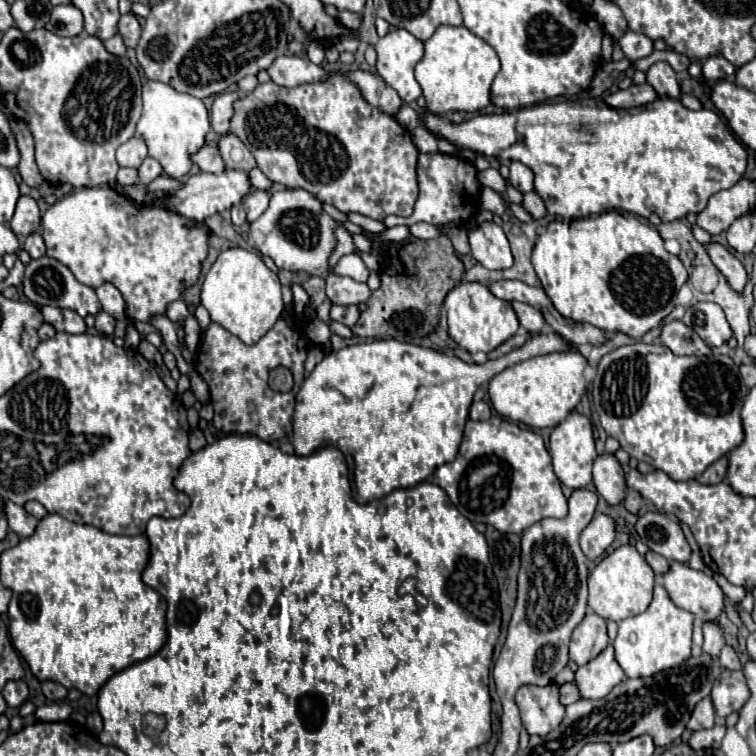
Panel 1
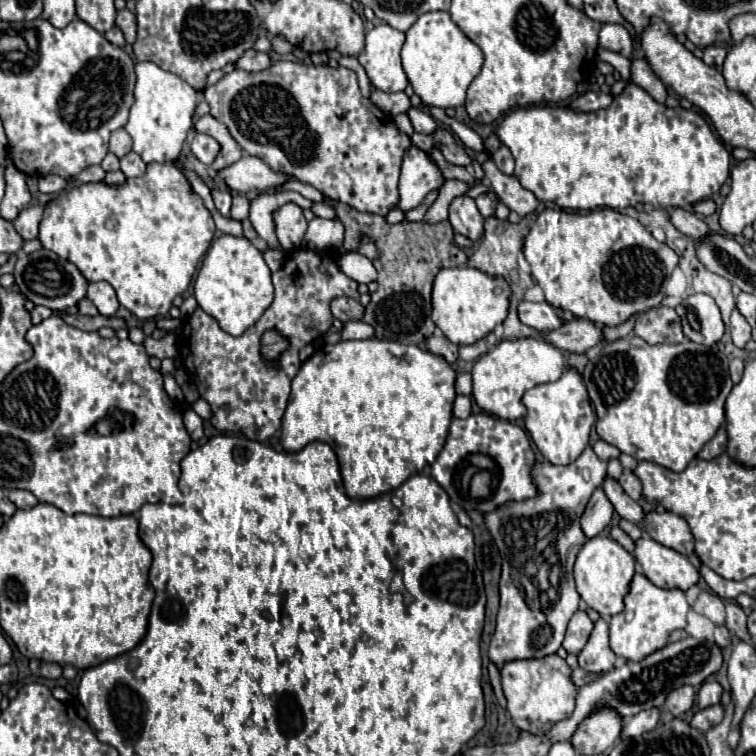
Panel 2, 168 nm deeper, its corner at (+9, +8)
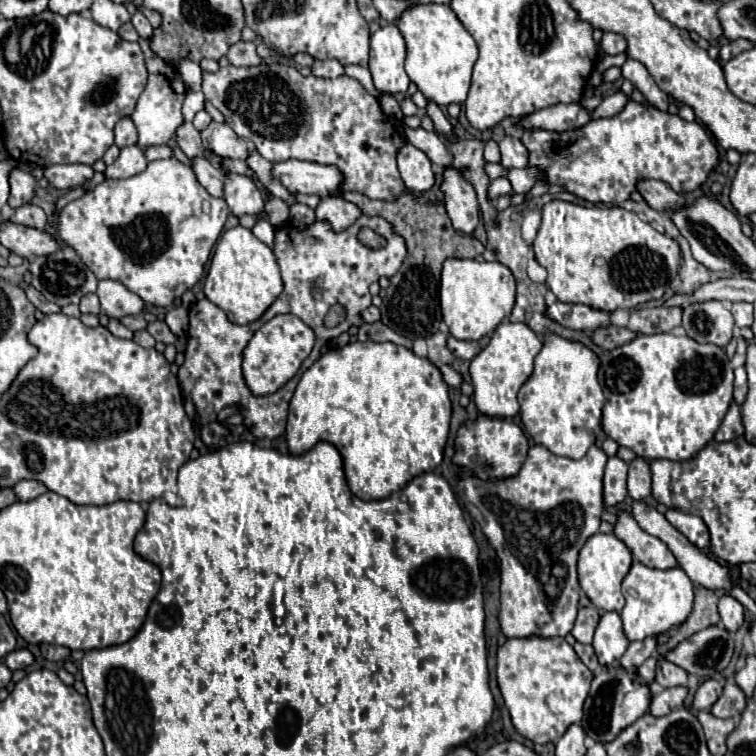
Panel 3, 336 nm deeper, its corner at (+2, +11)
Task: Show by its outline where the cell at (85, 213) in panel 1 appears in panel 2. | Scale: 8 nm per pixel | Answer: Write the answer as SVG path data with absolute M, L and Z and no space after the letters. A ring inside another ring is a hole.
M150 163L142 177L126 179L122 185L106 185L102 181L78 183L52 199L44 209L38 239L44 249L74 263L88 281L108 281L116 289L120 305L138 319L152 319L166 315L174 297L188 289L200 259L212 243L214 231L214 219L202 199L190 189L188 179L172 163Z

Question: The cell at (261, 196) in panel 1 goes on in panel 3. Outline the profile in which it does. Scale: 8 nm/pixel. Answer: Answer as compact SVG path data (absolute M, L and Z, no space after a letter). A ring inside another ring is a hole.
M229 174L225 178L225 202L237 218L243 214L259 214L263 210L263 194L251 178L241 174Z

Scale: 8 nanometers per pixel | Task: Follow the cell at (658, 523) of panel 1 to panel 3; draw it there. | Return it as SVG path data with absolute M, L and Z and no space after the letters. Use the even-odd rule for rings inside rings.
M667 510L665 518L669 520L669 524L673 528L677 528L695 548L705 550L709 546L709 530L705 526L705 522L699 516L687 514L687 512L679 512L679 510Z

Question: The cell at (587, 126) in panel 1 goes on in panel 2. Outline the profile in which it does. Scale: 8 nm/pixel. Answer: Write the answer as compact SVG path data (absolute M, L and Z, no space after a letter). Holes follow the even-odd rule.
M628 83L622 95L614 97L610 107L592 113L576 113L560 105L516 109L502 119L496 135L512 151L516 159L514 173L522 187L544 203L556 203L560 209L622 209L636 203L656 209L686 209L718 193L730 177L730 153L702 115L692 109L668 109L634 83Z

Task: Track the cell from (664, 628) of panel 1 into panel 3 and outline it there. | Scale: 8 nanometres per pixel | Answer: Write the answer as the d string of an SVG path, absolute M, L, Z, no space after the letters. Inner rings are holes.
M633 562L629 574L623 580L623 596L627 604L621 612L621 620L629 642L661 636L673 626L683 624L693 610L693 582L681 568L655 570L647 568L641 562Z

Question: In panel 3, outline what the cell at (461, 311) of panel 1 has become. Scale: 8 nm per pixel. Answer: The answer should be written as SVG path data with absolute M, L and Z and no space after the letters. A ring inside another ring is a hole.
M449 258L443 264L439 304L451 336L457 340L479 340L493 332L511 314L515 306L515 278L501 262Z

